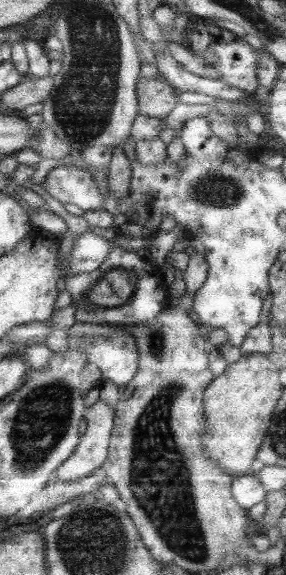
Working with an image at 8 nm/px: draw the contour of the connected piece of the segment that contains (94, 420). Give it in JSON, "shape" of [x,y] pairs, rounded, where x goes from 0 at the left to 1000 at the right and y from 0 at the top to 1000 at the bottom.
{"shape":[[[353,696],[297,713],[301,750],[259,784],[196,814],[203,837],[266,837],[357,814],[399,746],[399,713]]]}

